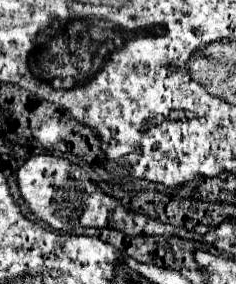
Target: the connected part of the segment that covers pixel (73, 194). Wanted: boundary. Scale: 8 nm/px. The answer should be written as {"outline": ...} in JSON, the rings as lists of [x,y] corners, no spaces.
{"outline":[[[34,155],[16,171],[16,183],[18,183],[24,203],[40,221],[50,223],[54,231],[70,231],[74,227],[98,227],[98,229],[108,227],[108,229],[122,231],[130,237],[138,237],[138,235],[177,236],[177,228],[154,221],[146,215],[126,213],[126,209],[120,207],[118,201],[104,195],[92,181],[76,181],[72,179],[72,175],[80,175],[80,169],[68,163],[66,159],[60,159],[54,155]]]}

